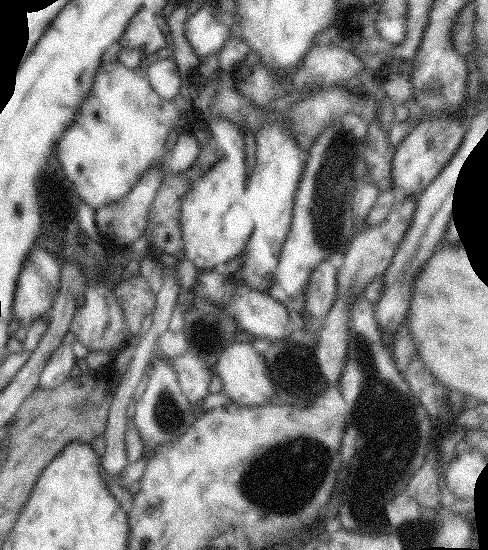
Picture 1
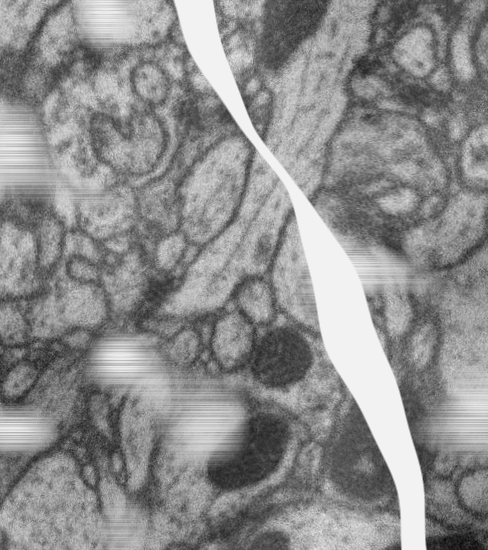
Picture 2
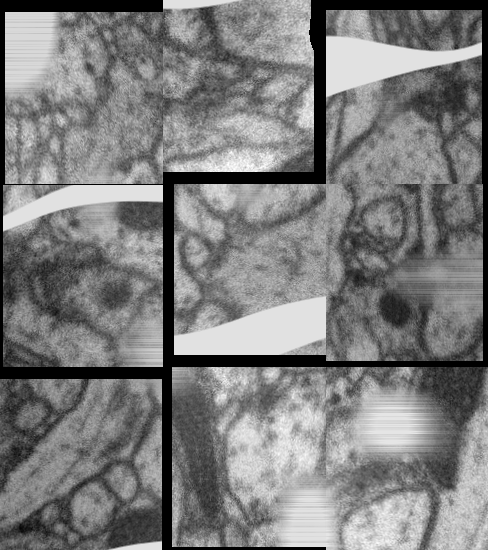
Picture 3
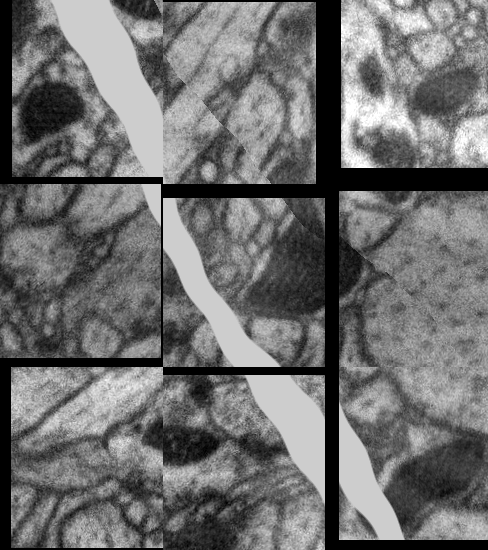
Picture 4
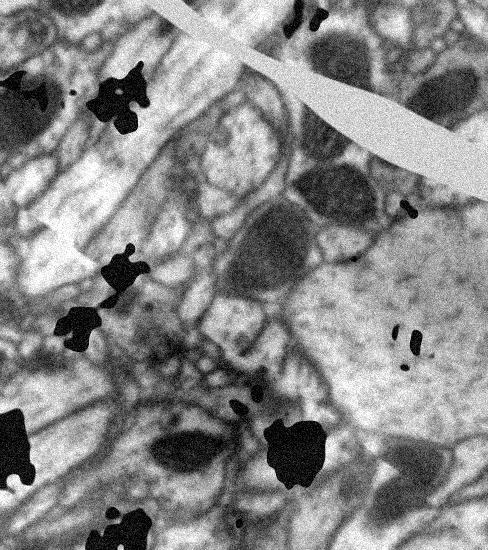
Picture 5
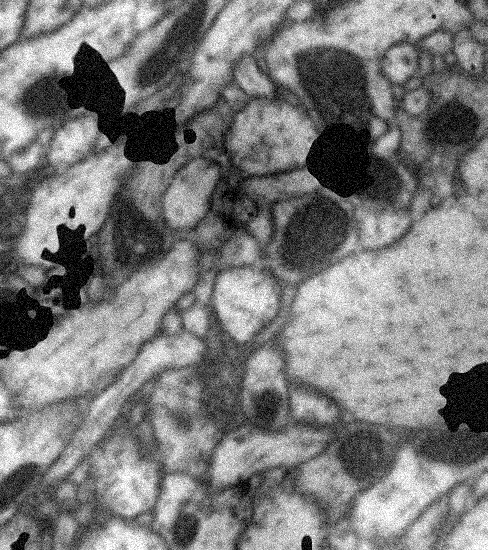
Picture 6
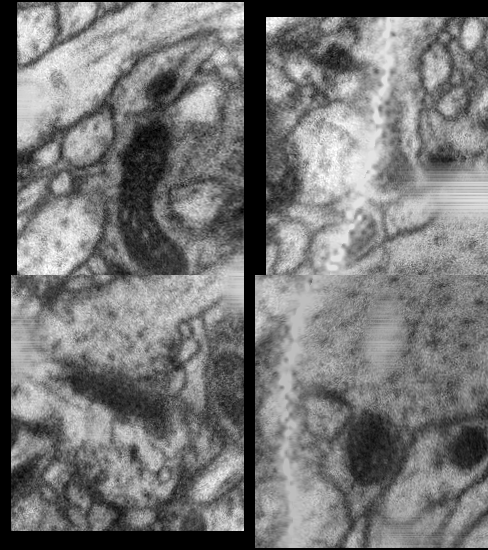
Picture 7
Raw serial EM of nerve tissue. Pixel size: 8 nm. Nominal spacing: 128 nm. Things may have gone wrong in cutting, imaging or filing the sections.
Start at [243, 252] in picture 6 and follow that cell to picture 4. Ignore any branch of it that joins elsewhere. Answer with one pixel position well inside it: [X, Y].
[206, 337]

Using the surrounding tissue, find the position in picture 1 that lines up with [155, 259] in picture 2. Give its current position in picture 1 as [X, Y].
[168, 272]

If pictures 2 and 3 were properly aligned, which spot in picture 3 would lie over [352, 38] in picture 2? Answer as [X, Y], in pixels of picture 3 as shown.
[336, 205]

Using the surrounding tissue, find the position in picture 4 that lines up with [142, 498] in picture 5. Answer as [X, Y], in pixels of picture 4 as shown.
[143, 487]

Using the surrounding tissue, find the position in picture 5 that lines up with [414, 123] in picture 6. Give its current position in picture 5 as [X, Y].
[417, 88]

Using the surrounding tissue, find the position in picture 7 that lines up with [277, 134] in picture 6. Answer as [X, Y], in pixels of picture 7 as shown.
[326, 159]

